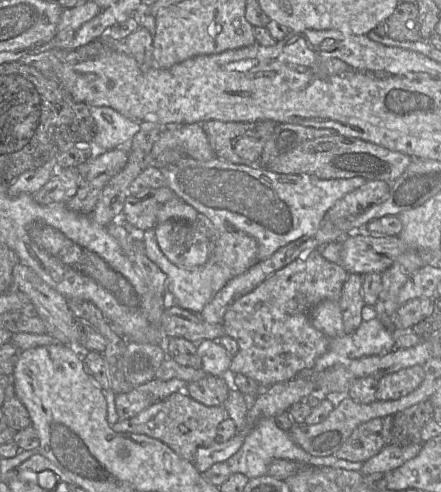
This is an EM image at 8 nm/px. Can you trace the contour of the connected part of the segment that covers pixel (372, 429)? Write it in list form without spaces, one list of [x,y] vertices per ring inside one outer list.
[[[382,418],[360,424],[334,456],[351,462],[365,462],[385,446],[382,436]]]

